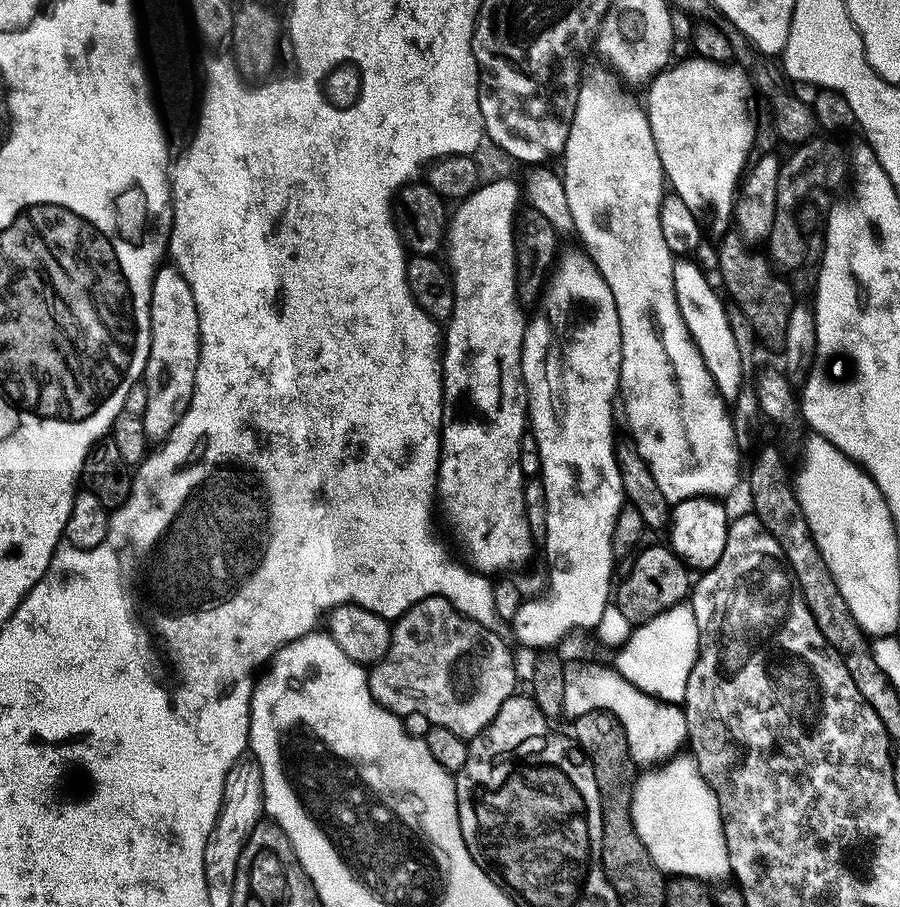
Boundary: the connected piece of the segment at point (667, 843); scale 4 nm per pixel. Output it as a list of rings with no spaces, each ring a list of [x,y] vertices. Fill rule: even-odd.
[[[691,754],[676,756],[666,761],[661,768],[639,773],[636,788],[632,791],[632,821],[638,830],[638,838],[642,838],[650,858],[654,858],[661,872],[672,876],[692,876],[695,880],[705,882],[729,879],[732,867],[726,850],[718,798],[714,790],[710,790],[706,778],[702,778],[696,759]]]

